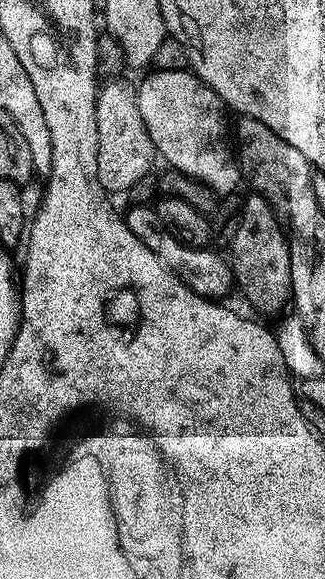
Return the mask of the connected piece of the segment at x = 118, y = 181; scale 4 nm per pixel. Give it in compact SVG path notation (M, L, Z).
M107 80L99 87L97 104L97 176L109 192L130 191L141 176L152 173L151 161L156 161L157 151L151 143L145 120L141 120L139 92L124 80Z

